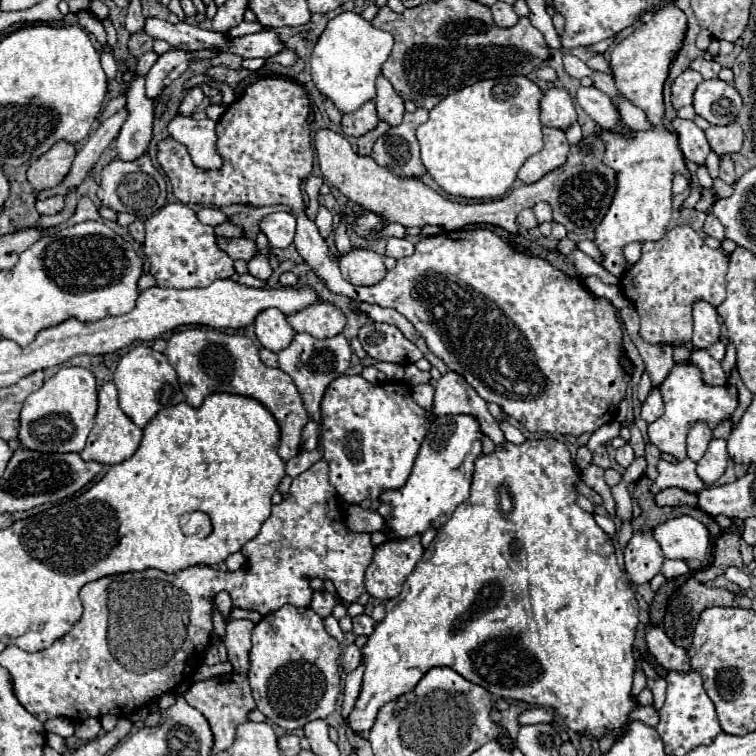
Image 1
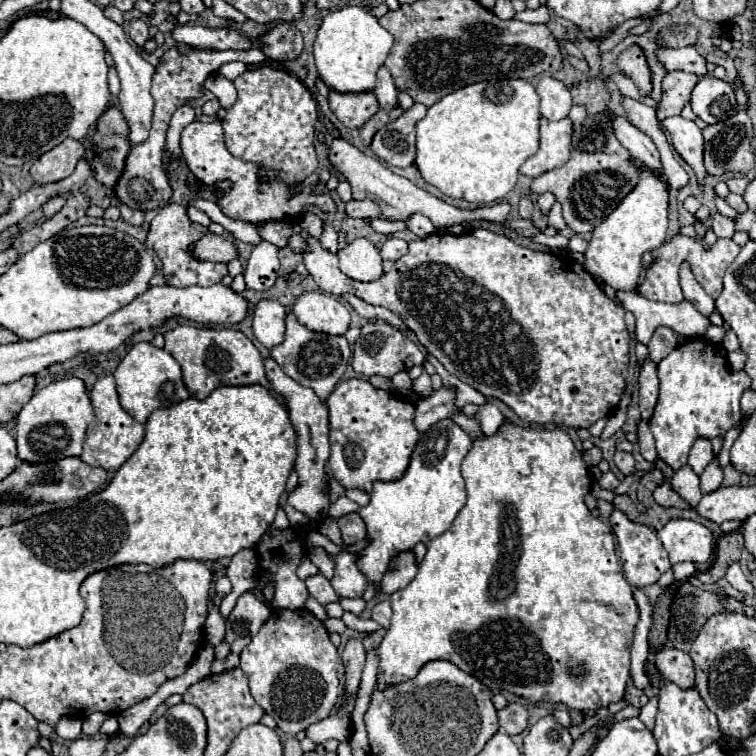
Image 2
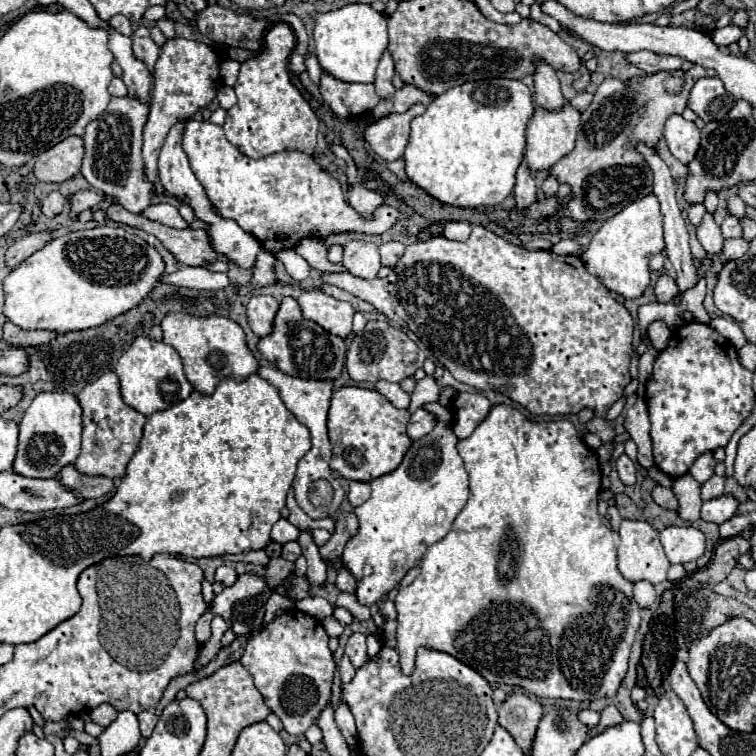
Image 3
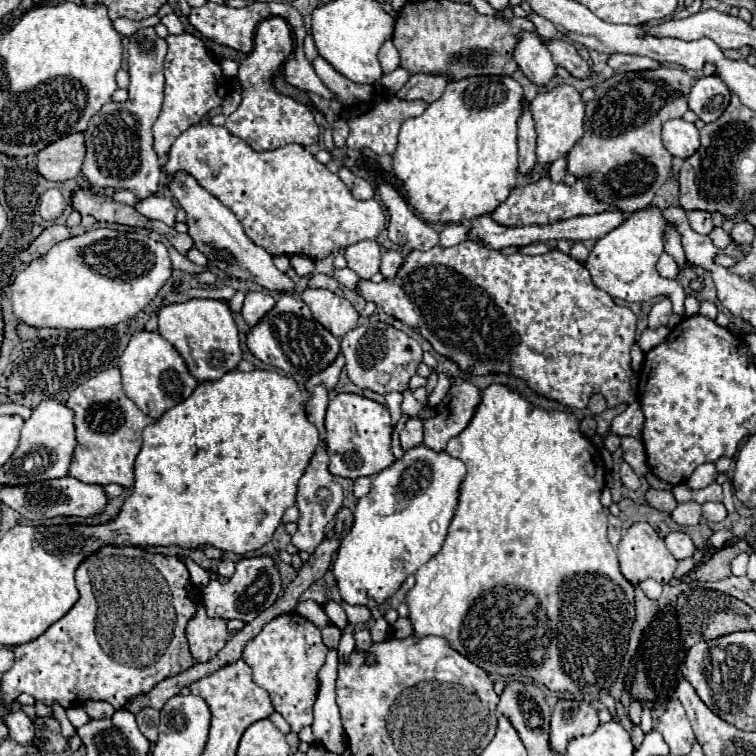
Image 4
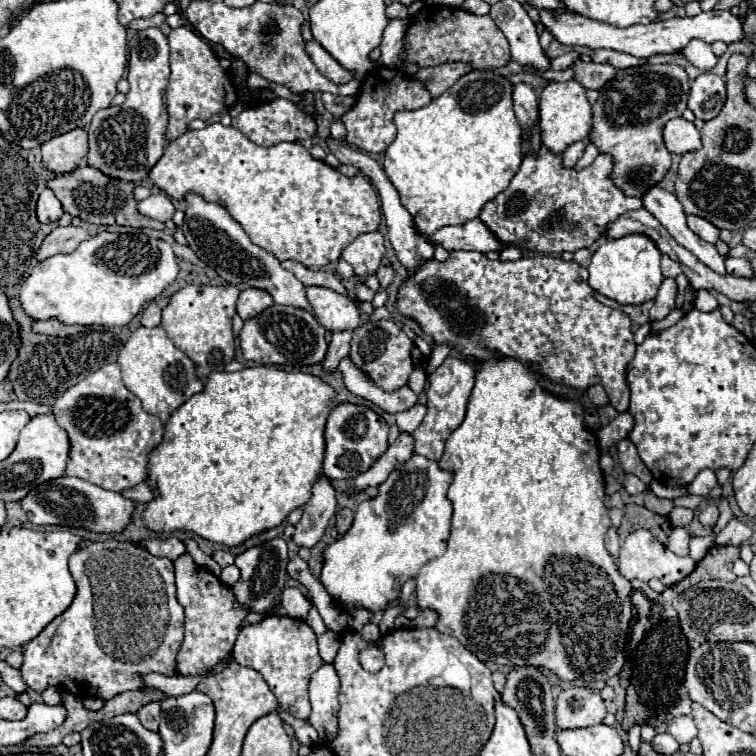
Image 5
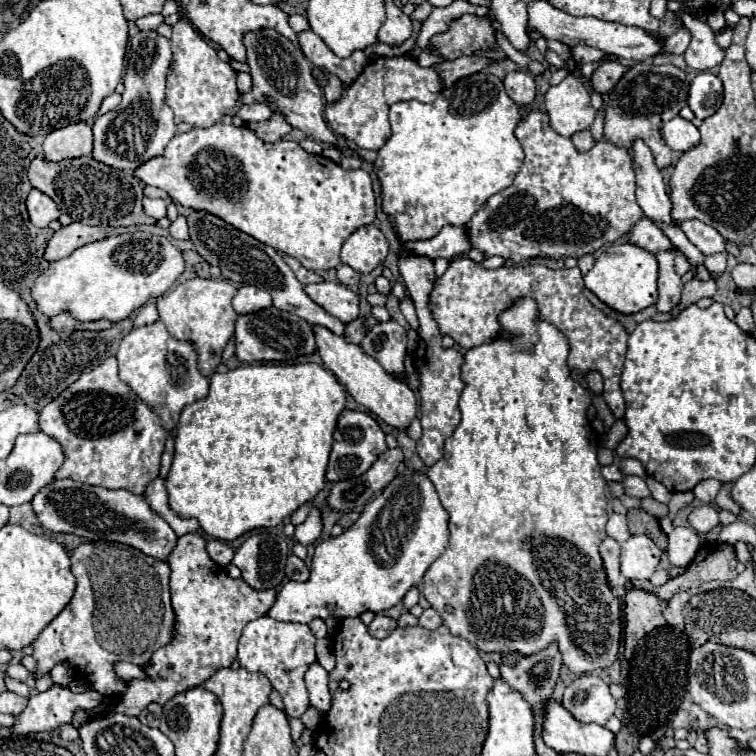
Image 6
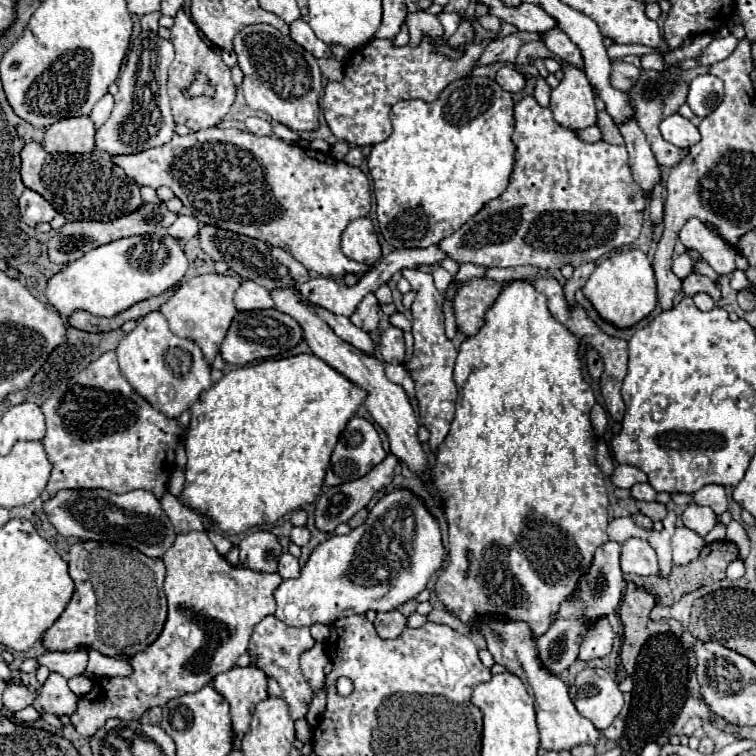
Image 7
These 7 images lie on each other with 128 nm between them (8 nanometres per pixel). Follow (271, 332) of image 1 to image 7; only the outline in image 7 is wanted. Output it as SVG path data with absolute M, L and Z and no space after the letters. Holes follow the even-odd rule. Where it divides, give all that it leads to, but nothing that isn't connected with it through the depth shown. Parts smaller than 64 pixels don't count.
M244 280L240 284L240 288L236 290L234 306L240 312L244 312L244 310L262 310L262 308L272 308L274 306L274 300L268 294L268 290L262 288L260 284L250 282L250 280Z

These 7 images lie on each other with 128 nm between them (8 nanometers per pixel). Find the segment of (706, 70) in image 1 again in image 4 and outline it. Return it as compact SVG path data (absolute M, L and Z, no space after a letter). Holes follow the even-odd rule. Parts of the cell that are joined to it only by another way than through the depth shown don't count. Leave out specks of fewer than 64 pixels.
M612 54L608 64L616 70L616 72L642 72L642 70L652 70L652 68L660 68L662 64L646 58L646 56L636 56L636 54Z

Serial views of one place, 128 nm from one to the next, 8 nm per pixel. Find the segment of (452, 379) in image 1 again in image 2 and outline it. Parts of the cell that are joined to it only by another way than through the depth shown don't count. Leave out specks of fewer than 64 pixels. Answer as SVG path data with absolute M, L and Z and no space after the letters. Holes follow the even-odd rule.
M442 386L432 396L428 396L426 400L416 404L416 420L414 422L420 432L426 432L432 424L436 424L442 418L450 418L456 412L460 412L460 408L456 406L456 388Z

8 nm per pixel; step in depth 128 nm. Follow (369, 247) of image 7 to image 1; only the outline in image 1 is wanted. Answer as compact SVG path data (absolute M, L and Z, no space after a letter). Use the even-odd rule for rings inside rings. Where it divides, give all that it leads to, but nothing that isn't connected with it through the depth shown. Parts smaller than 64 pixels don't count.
M354 248L350 254L342 256L340 270L344 280L356 286L374 286L386 276L386 266L382 256L362 248Z

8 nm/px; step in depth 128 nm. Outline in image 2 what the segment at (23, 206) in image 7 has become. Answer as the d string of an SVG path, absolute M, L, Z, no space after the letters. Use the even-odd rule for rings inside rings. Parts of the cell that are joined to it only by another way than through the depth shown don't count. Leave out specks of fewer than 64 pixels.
M54 196L52 200L48 200L44 206L42 206L42 212L44 212L44 216L46 218L52 218L54 214L58 214L60 210L62 210L62 206L64 206L64 198L62 196Z

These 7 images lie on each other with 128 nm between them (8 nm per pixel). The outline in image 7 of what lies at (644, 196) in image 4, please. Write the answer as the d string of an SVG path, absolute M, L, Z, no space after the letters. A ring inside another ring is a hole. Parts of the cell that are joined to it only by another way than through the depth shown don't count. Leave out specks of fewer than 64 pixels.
M642 70L640 80L636 80L636 84L628 90L628 98L634 106L634 120L646 134L646 140L660 166L670 166L670 168L676 166L682 160L682 150L662 138L662 134L658 130L658 116L662 116L662 112L678 112L678 108L686 102L686 96L688 96L688 84L680 78L680 74L676 74L672 70L662 70L662 72Z

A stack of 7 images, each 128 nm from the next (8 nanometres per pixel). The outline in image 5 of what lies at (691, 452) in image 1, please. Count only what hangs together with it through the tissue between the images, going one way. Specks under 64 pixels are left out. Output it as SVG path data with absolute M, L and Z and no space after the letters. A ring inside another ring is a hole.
M706 468L688 484L688 492L698 494L698 496L706 496L714 486L716 486L716 472Z

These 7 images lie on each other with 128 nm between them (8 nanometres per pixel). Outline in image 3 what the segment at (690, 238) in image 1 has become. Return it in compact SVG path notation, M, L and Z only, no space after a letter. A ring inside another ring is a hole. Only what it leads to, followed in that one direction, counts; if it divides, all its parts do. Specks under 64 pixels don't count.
M732 238L732 240L724 240L724 248L722 254L726 260L736 260L740 256L744 256L748 252L748 242L744 238ZM662 272L654 284L654 296L660 302L670 302L674 296L678 296L678 286L674 278L670 278L666 272Z

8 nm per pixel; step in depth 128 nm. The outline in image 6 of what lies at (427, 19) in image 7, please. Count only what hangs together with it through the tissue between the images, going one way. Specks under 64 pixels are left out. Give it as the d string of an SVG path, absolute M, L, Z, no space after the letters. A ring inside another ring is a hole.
M414 22L414 36L412 38L408 38L402 46L398 46L398 48L390 48L389 45L384 43L372 44L372 46L368 46L364 53L366 56L369 56L372 53L378 54L378 56L402 56L402 54L406 54L412 46L414 46L414 42L416 42L416 34L418 34L418 30L420 30L420 24L422 22Z

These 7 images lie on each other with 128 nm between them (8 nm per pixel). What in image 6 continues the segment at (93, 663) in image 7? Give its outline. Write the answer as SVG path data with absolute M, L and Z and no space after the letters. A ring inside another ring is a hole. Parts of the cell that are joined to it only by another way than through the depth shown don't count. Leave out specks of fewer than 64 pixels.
M118 662L116 664L116 674L122 678L122 680L134 680L134 678L144 678L144 680L148 680L148 674L140 668L140 666L134 666L134 664L130 664L130 662Z

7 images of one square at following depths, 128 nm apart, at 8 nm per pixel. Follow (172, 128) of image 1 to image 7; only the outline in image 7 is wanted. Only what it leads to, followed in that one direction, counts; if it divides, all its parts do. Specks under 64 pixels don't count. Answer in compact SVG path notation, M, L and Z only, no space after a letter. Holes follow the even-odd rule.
M214 126L186 136L174 134L174 138L160 148L150 148L140 154L114 156L112 162L120 166L126 176L140 186L168 186L174 196L178 196L182 204L192 210L202 224L214 224L218 228L262 240L270 246L280 246L288 250L308 270L320 276L344 276L346 272L362 274L370 270L364 264L348 260L340 250L342 230L352 220L368 216L372 208L368 178L360 168L348 166L346 162L330 158L324 152L300 148L276 136L258 138L236 128Z

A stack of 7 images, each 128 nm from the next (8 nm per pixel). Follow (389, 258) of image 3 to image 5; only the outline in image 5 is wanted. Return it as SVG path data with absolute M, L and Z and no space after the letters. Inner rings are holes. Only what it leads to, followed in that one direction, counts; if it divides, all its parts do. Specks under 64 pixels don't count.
M388 264L388 266L380 266L378 272L376 272L376 276L378 276L378 280L380 280L380 286L382 286L382 288L388 288L388 286L392 284L392 280L394 280L394 270L392 270L390 264Z

